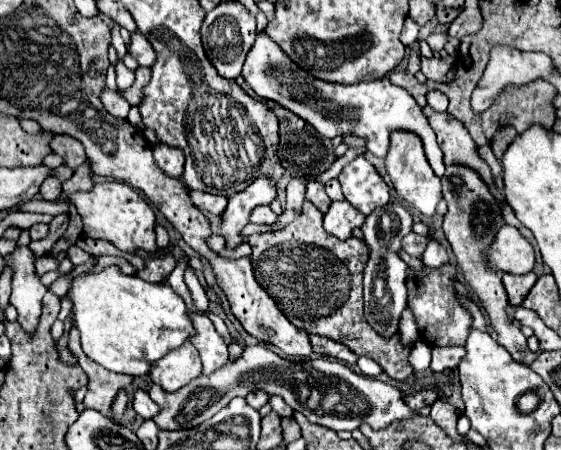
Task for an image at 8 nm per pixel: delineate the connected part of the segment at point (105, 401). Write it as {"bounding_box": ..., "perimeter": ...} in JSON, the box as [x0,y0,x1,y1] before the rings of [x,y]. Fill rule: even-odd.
{"bounding_box":[68,328,134,418],"perimeter":[[[74,328],[68,332],[68,350],[78,360],[80,368],[88,374],[88,394],[84,398],[84,406],[104,412],[106,416],[112,418],[110,404],[112,404],[114,396],[118,394],[118,390],[132,384],[134,378],[126,376],[126,374],[108,372],[106,368],[102,368],[100,364],[92,362],[88,356],[84,356],[84,352],[80,348],[80,336],[74,332]]]}

